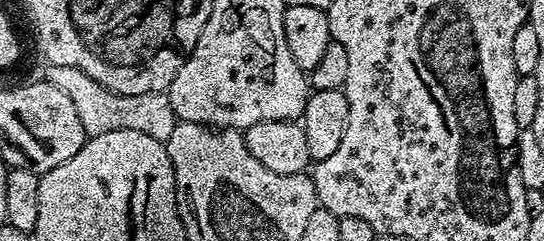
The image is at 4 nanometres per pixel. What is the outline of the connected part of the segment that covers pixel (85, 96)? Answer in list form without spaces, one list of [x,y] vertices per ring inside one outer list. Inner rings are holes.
[[[46,65],[44,69],[44,81],[59,88],[59,92],[64,92],[70,98],[86,131],[93,134],[102,134],[105,130],[138,130],[152,138],[167,140],[179,121],[173,114],[168,93],[112,94],[110,90],[91,80],[91,76],[79,72],[79,68]]]

